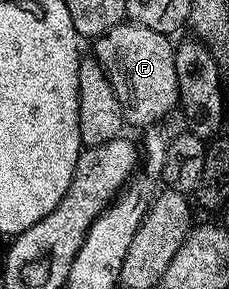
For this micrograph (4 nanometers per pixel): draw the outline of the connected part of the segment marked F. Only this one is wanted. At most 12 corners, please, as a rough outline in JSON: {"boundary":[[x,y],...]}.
{"boundary":[[132,23],[96,38],[92,56],[126,126],[178,108],[166,34]]}

